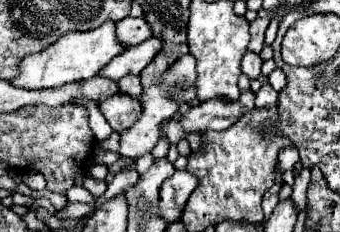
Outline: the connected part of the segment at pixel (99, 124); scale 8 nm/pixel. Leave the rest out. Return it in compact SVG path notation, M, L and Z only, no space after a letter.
M82 101L82 105L90 111L90 129L94 131L96 139L106 139L112 133L112 127L108 125L108 121L100 115L98 105L90 103L90 101Z

